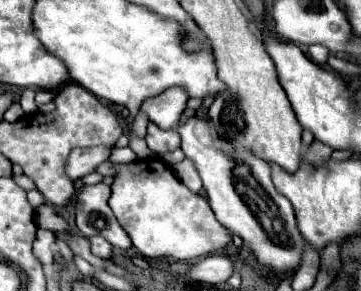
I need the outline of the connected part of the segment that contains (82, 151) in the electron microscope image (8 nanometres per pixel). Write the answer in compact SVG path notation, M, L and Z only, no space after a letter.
M97 146L97 148L75 148L69 156L67 162L67 174L71 180L83 178L87 174L91 174L101 162L109 160L113 146L105 148L105 146Z

